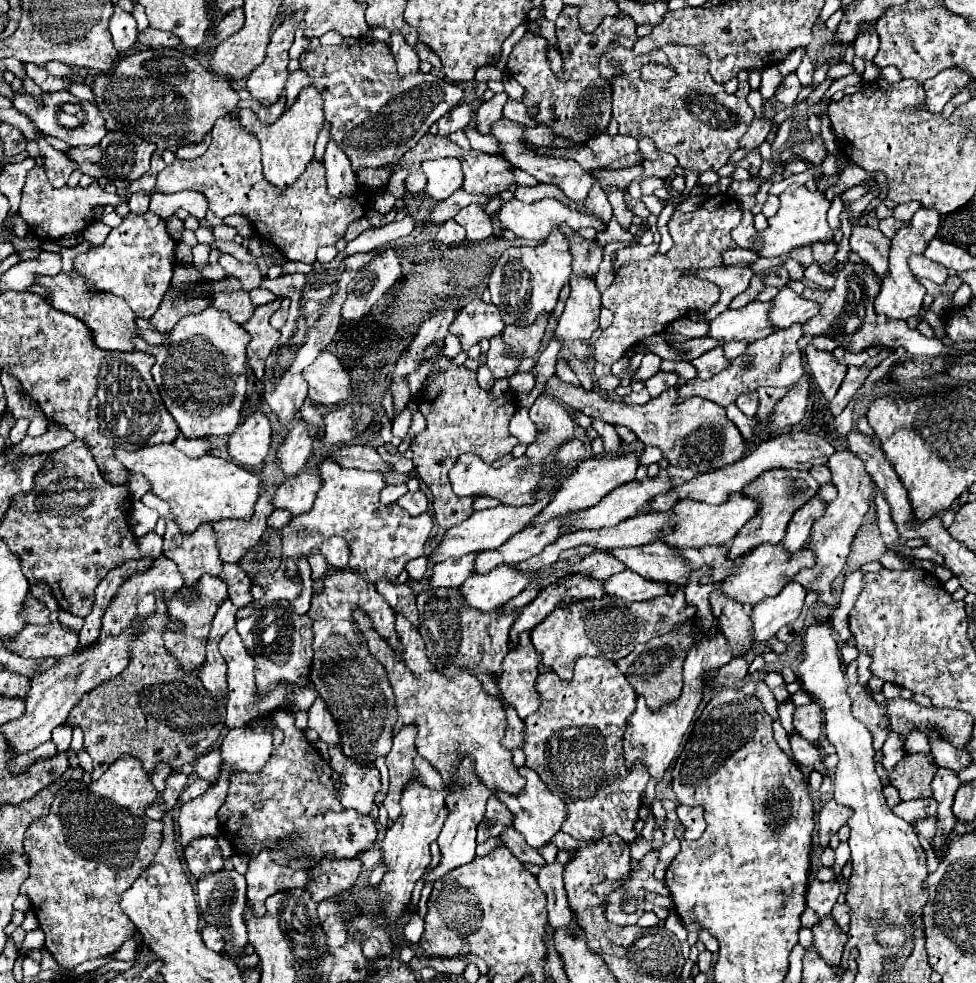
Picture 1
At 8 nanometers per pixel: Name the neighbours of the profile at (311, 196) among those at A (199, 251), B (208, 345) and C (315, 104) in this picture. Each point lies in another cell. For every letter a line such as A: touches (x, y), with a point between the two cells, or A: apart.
A: apart
B: apart
C: touches (262, 162)

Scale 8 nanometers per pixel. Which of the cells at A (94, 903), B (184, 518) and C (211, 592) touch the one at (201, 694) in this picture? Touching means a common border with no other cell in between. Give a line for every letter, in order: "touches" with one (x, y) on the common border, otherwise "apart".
A: touches (120, 758)
B: apart
C: touches (170, 652)

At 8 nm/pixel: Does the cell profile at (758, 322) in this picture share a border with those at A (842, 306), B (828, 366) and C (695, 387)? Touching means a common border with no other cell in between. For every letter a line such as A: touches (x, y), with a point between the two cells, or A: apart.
A: apart
B: apart
C: touches (762, 338)

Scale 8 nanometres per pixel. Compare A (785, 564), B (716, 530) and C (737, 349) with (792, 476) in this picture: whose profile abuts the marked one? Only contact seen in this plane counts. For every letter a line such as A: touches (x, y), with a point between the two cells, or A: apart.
A: touches (758, 546)
B: touches (750, 518)
C: apart

